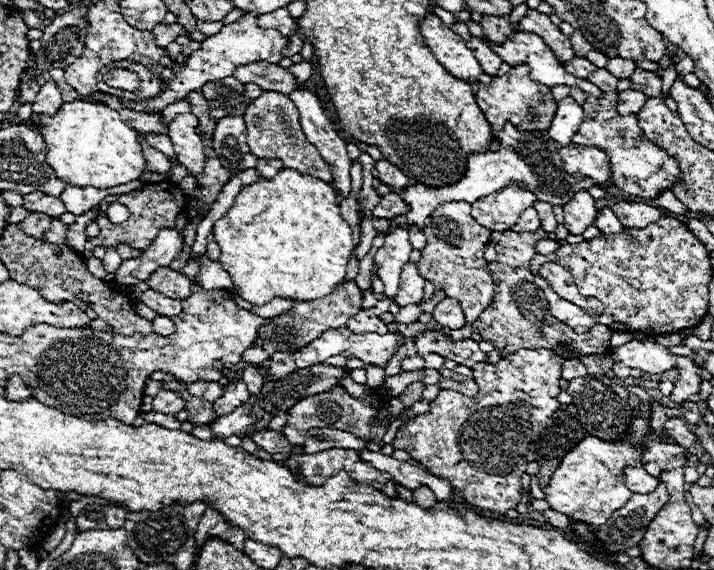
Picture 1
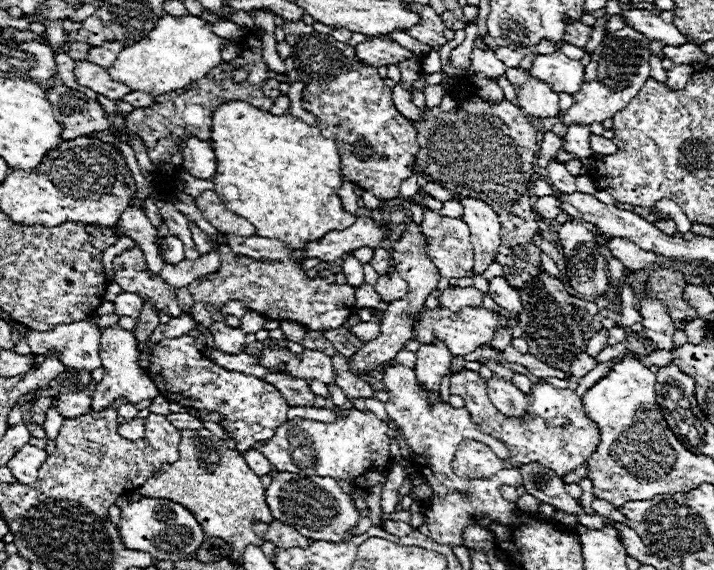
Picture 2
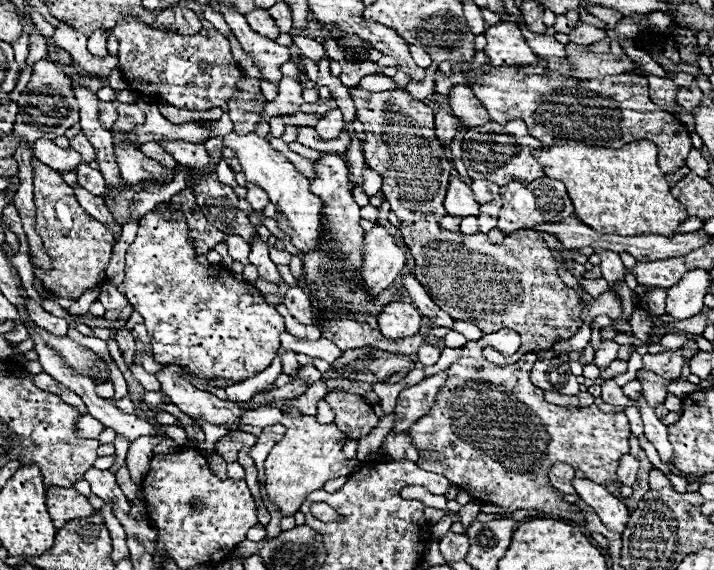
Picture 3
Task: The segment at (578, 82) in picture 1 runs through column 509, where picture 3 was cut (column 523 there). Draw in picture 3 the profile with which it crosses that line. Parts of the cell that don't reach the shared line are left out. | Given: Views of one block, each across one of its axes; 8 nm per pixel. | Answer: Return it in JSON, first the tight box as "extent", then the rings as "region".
{"extent":[484,20,538,64],"region":[[[500,20],[484,30],[486,56],[490,64],[538,64],[538,56],[526,44],[518,24]]]}

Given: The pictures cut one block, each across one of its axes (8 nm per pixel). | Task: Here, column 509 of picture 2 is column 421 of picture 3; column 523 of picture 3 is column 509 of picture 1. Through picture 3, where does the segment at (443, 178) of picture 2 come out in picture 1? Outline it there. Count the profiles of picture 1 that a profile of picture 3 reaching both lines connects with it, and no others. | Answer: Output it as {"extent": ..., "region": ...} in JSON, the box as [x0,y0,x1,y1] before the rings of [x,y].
{"extent":[472,228,612,358],"region":[[[538,228],[538,232],[528,232],[528,234],[518,234],[512,230],[502,232],[502,240],[496,244],[498,258],[496,258],[496,262],[486,266],[494,278],[494,300],[472,324],[472,330],[478,332],[482,336],[482,340],[492,342],[494,350],[498,350],[502,354],[502,358],[518,352],[520,348],[554,348],[562,340],[570,342],[582,354],[608,352],[610,336],[612,336],[612,330],[608,326],[596,324],[586,334],[578,334],[548,312],[548,302],[546,302],[544,290],[532,282],[532,272],[530,272],[530,260],[536,254],[534,244],[544,238],[546,238],[546,232],[542,228]]]}

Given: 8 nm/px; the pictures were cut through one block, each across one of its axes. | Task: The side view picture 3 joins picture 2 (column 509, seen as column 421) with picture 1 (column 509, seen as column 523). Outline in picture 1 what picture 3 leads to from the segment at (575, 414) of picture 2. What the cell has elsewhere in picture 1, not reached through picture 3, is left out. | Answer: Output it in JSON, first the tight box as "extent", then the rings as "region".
{"extent":[392,348,568,514],"region":[[[538,348],[538,350],[520,350],[514,354],[514,360],[500,360],[498,364],[486,364],[486,362],[480,362],[476,364],[472,370],[474,370],[474,378],[480,386],[480,392],[478,396],[474,398],[468,398],[460,392],[454,392],[454,390],[440,390],[436,400],[430,404],[430,412],[424,414],[424,416],[414,416],[410,422],[402,424],[392,440],[392,446],[394,448],[400,448],[404,452],[408,452],[414,460],[418,460],[428,472],[432,472],[434,476],[442,476],[446,480],[452,482],[452,486],[474,506],[478,506],[480,510],[490,510],[490,512],[496,512],[496,514],[504,514],[506,510],[514,510],[518,504],[520,504],[520,496],[522,496],[522,486],[520,486],[520,476],[526,472],[526,464],[532,460],[536,448],[538,448],[538,440],[540,440],[540,434],[542,430],[546,428],[546,422],[548,418],[558,410],[558,378],[560,378],[560,370],[562,370],[562,362],[568,360],[568,358],[562,358],[558,356],[554,350],[548,350],[548,348]]]}

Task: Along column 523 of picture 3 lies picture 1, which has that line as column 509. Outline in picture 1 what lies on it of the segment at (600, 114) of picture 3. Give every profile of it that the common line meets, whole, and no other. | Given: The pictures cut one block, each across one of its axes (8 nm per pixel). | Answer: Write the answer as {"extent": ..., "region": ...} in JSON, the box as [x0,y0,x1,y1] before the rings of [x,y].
{"extent":[476,64,556,132],"region":[[[528,64],[514,66],[504,76],[494,76],[490,84],[480,84],[476,88],[476,102],[494,132],[502,130],[504,120],[510,120],[518,130],[548,130],[556,114],[556,100],[550,88],[530,78]]]}

